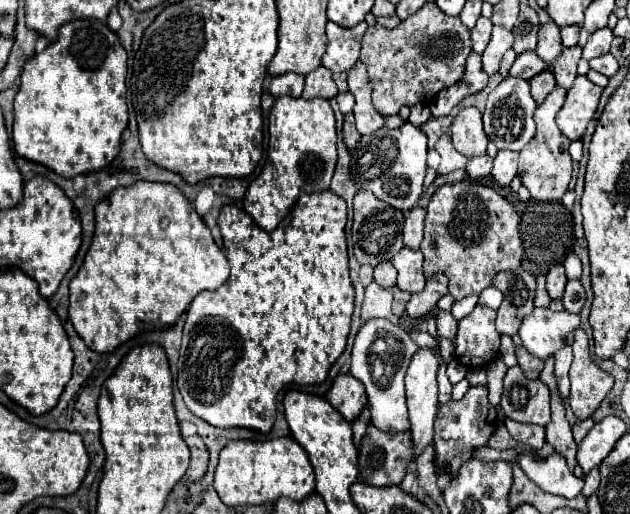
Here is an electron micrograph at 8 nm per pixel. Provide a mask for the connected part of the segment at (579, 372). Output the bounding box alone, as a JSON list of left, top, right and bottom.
[568,329,614,419]

